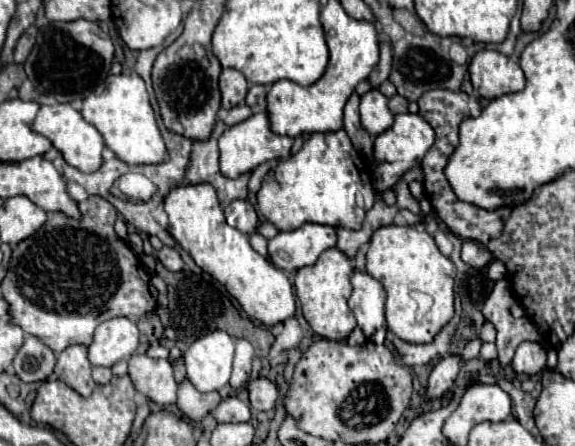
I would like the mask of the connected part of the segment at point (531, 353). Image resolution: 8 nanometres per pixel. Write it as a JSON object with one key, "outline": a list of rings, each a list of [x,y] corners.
{"outline":[[[520,343],[516,349],[516,355],[510,363],[514,373],[528,373],[528,375],[538,375],[546,367],[546,351],[540,343]]]}

